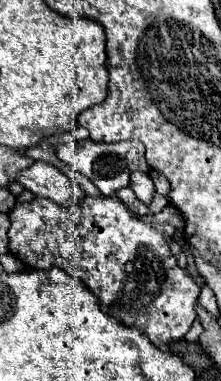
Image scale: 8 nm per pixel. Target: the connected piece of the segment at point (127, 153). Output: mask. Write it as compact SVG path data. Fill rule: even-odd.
M84 139L80 143L72 143L72 145L56 145L54 149L56 149L56 155L60 161L64 161L74 171L86 175L96 185L96 189L106 197L114 195L118 189L126 187L130 181L130 175L134 171L150 173L150 165L144 159L144 145L140 145L140 141L136 141L136 139L118 141L118 143L96 143L92 139Z

